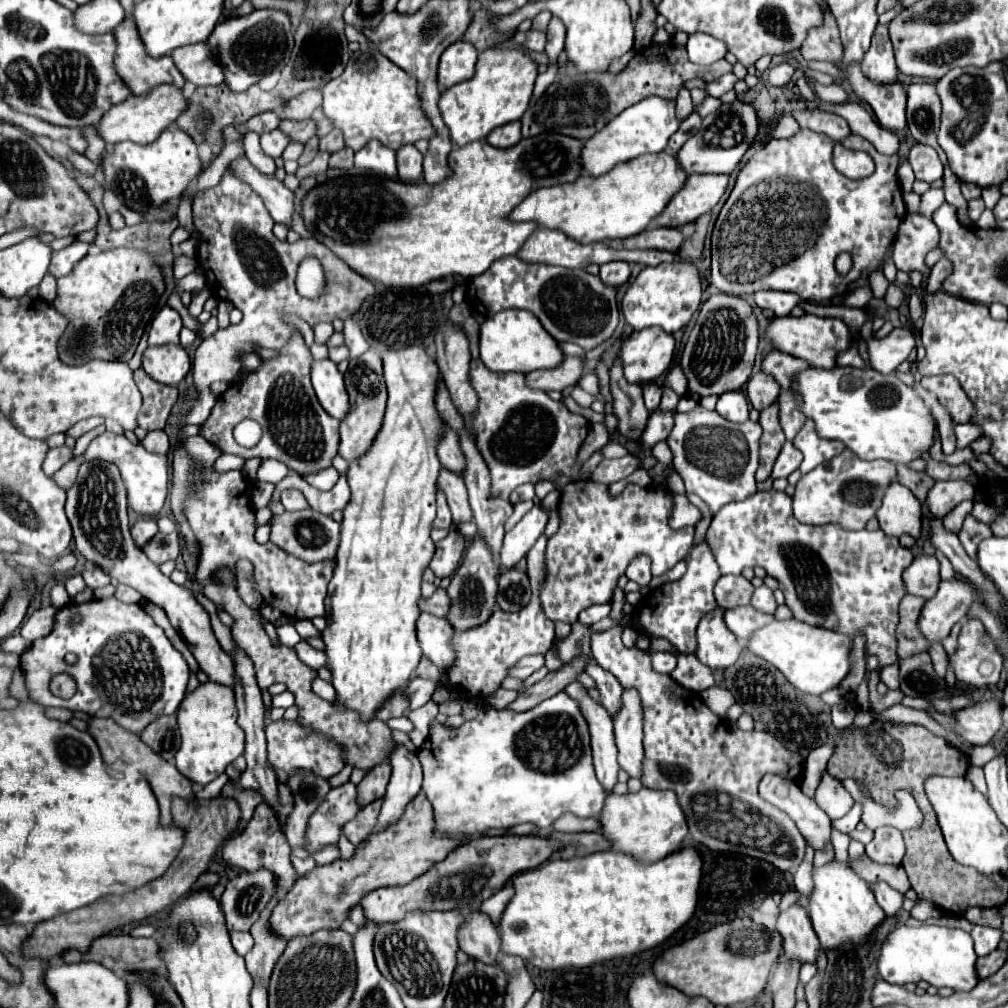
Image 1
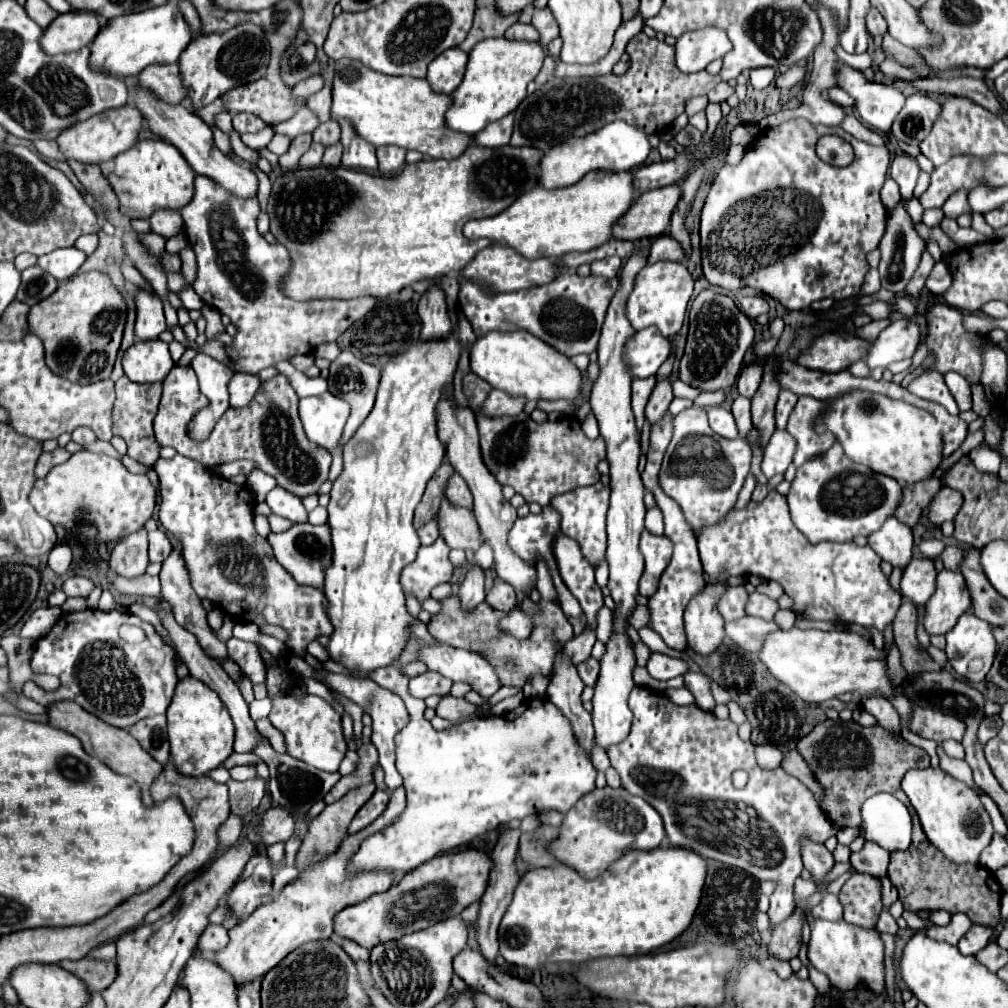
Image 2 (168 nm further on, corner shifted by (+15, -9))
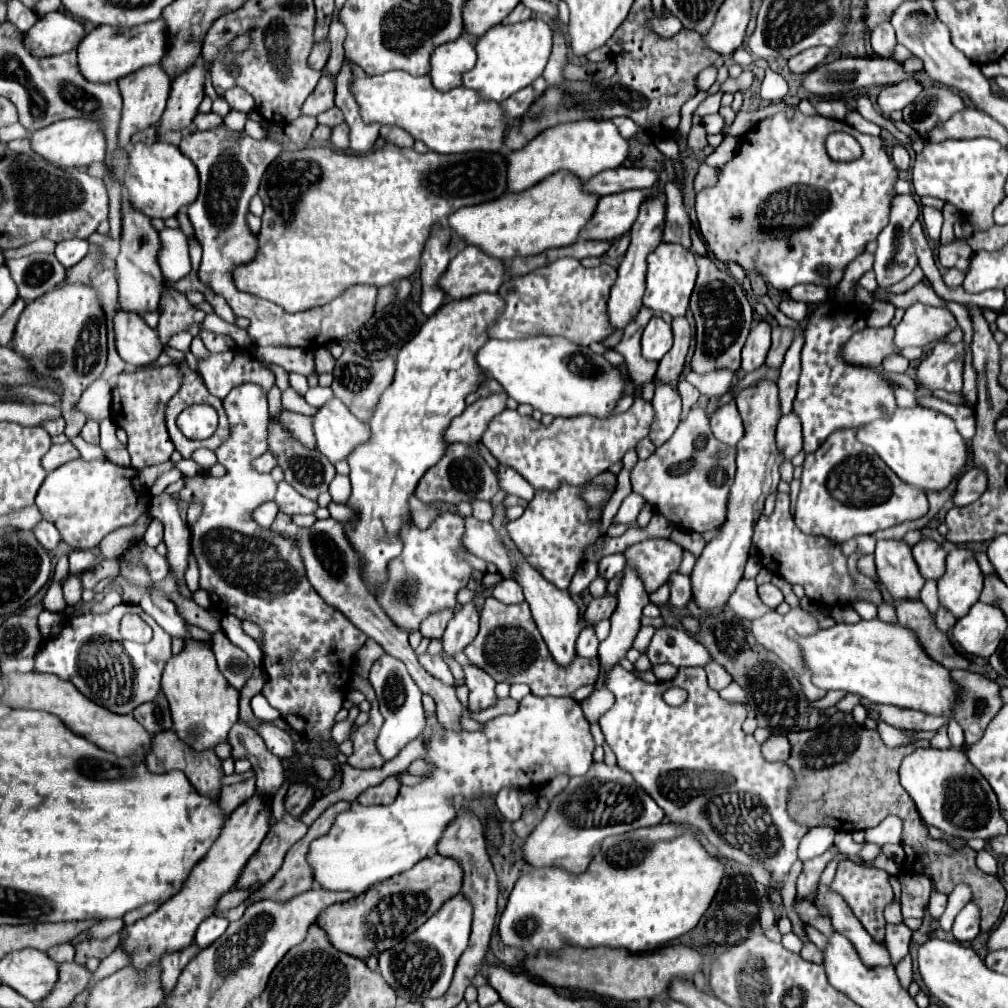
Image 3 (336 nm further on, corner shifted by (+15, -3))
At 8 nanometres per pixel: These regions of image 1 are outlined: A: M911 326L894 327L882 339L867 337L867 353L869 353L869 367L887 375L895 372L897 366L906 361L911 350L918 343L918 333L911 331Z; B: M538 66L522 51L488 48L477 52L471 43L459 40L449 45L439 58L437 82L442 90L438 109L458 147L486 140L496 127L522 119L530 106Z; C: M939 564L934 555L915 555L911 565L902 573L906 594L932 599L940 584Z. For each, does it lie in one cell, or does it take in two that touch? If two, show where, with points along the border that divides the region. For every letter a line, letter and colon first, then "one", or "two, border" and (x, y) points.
A: one
B: two, border (478, 52), (472, 76), (442, 90)
C: one

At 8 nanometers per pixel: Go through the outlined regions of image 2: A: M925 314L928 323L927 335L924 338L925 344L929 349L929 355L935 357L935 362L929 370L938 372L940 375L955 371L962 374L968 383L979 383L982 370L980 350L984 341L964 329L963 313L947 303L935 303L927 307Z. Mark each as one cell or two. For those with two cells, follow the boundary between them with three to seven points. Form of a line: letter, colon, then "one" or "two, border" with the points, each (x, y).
A: one

